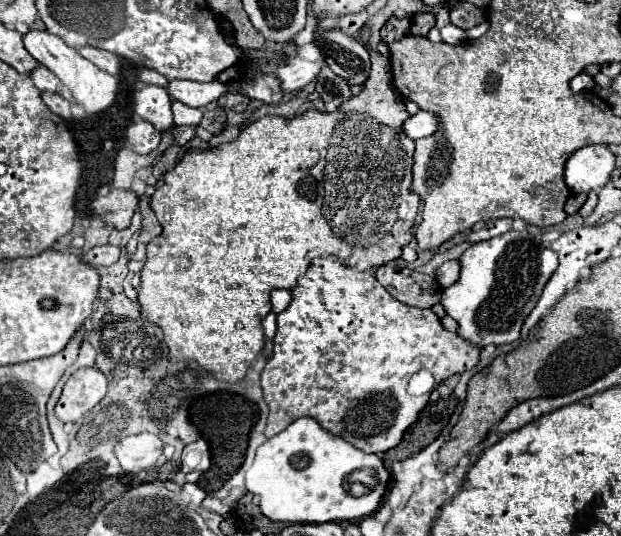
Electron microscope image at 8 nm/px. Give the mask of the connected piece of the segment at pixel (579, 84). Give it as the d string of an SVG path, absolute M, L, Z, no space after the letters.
M582 72L576 76L576 78L572 78L570 82L570 87L573 92L591 92L594 90L594 86L596 86L593 78L590 78L588 74Z

